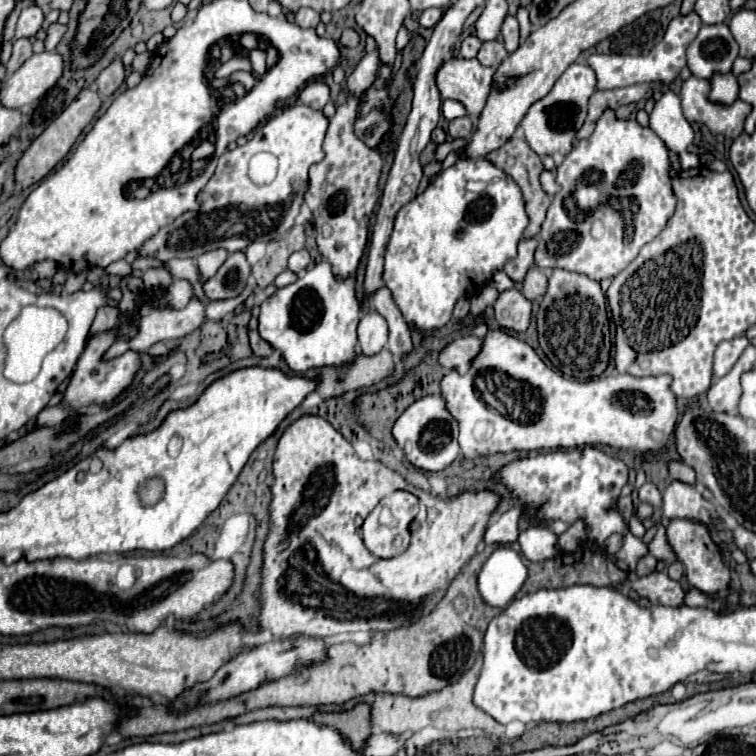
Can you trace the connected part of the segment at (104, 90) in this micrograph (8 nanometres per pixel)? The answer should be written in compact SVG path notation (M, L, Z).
M114 59L96 79L96 89L102 97L108 97L112 95L126 79L126 73L124 73L124 67L122 67L122 61L120 59Z

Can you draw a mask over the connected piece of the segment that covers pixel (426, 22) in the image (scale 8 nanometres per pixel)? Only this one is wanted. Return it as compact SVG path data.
M432 7L432 9L426 9L424 13L420 13L418 21L420 21L422 27L434 27L440 21L440 17L442 17L442 9Z

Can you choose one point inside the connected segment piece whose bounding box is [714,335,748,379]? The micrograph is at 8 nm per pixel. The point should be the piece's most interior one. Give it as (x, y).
(727, 353)

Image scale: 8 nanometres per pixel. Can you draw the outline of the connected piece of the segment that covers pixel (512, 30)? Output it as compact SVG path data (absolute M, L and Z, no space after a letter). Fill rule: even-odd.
M508 15L502 23L502 37L504 37L504 43L506 43L506 49L508 51L514 51L518 47L518 21L516 17Z

